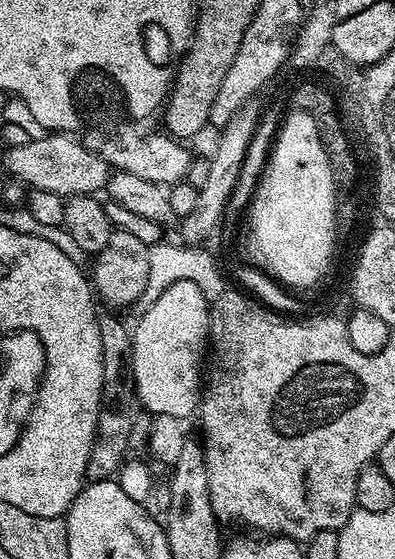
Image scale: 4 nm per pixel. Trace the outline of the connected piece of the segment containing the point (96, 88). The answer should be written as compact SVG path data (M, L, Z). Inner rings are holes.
M81 76L79 80L75 82L74 85L74 93L75 96L78 98L78 117L79 120L82 122L82 129L84 125L84 134L82 134L82 140L86 148L90 151L94 151L94 155L98 155L100 158L106 162L106 164L111 167L113 170L116 171L130 171L130 175L142 175L142 179L146 179L147 181L153 181L154 183L158 183L159 185L165 187L171 187L176 184L178 181L185 180L187 175L188 168L190 167L192 161L194 160L193 154L188 154L188 149L186 146L187 144L181 143L177 138L169 135L167 132L159 131L160 133L143 133L142 130L139 129L136 124L133 123L131 120L124 121L124 117L126 118L126 109L125 106L122 104L122 93L119 88L111 80L105 79L103 76L100 77L84 77Z

